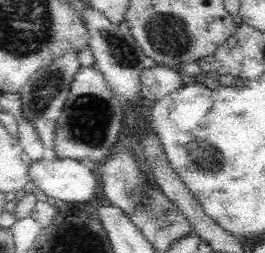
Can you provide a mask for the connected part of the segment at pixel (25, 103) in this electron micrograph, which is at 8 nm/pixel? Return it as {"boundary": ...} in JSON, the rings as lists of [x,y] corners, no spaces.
{"boundary":[[[68,51],[62,55],[56,55],[52,63],[40,68],[36,73],[30,76],[30,79],[22,86],[18,92],[20,97],[20,108],[22,108],[22,116],[26,118],[26,122],[30,122],[38,134],[38,138],[44,145],[44,151],[49,157],[55,157],[55,129],[60,116],[64,116],[64,105],[69,95],[70,85],[76,69],[80,67],[80,63],[76,60],[76,51]]]}

